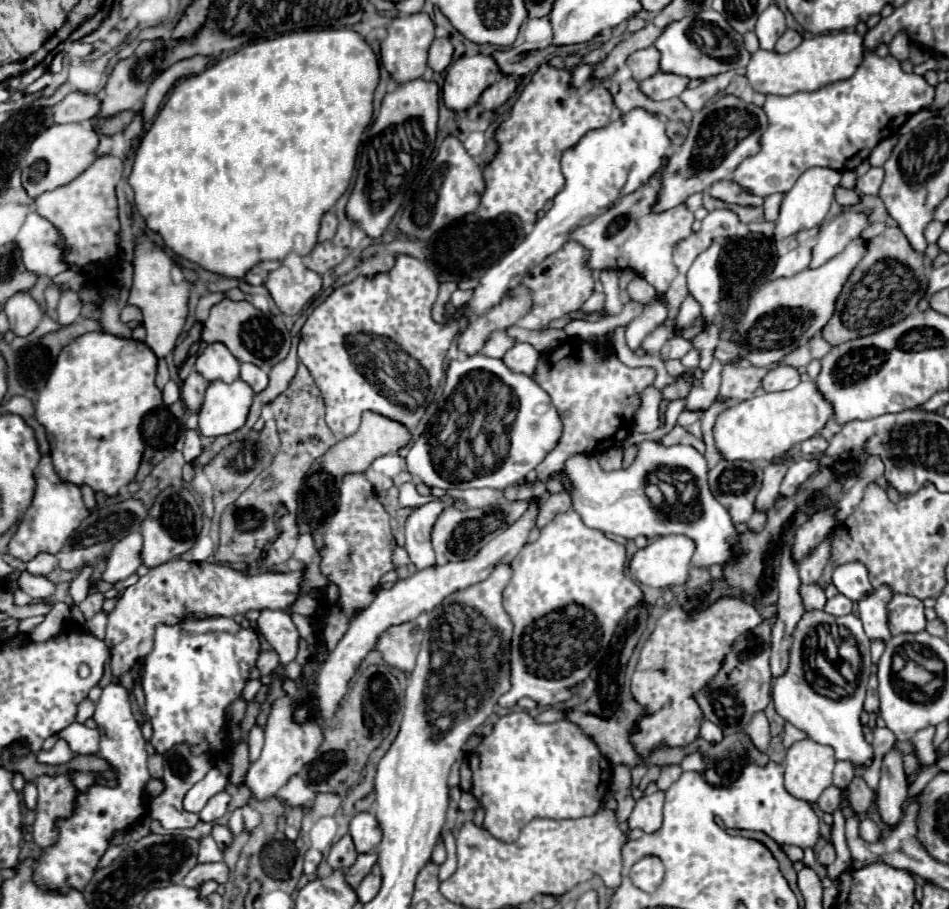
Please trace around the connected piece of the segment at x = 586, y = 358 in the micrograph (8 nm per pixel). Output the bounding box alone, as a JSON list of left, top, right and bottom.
[532,340,656,492]

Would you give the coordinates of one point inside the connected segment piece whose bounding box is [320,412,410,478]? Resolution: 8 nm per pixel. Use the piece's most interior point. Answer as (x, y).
(377, 435)

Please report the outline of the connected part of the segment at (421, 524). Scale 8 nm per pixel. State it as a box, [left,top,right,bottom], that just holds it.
[406,500,444,570]

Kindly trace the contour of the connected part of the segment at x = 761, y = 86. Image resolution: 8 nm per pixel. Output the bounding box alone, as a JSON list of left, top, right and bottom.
[746,30,864,96]

